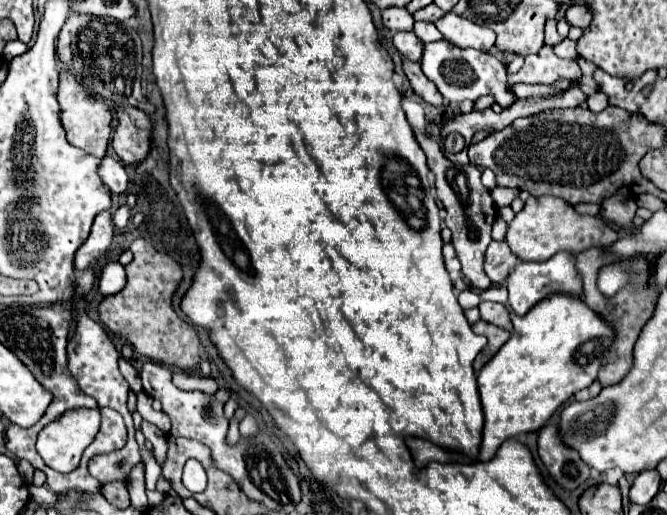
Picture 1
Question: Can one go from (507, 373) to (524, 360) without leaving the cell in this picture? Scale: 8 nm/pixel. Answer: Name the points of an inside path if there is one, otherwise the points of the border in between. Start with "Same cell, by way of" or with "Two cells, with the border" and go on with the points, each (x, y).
Same cell, by way of (512, 377)

